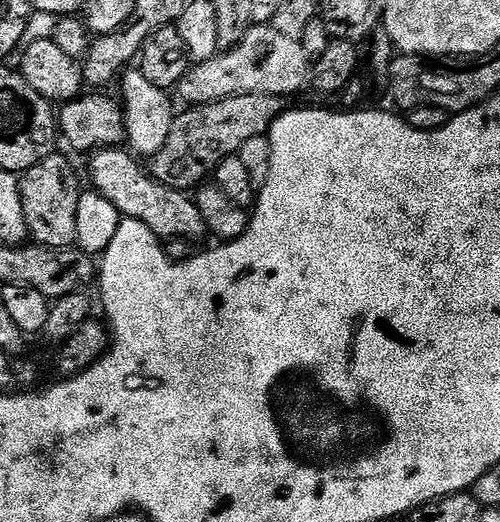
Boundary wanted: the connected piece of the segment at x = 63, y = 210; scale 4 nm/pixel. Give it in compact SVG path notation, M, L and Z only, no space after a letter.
M53 154L42 158L38 166L30 166L20 176L20 193L22 194L22 214L26 214L26 222L31 239L45 248L71 248L76 244L78 234L78 202L82 185L76 177L76 168L64 156Z

